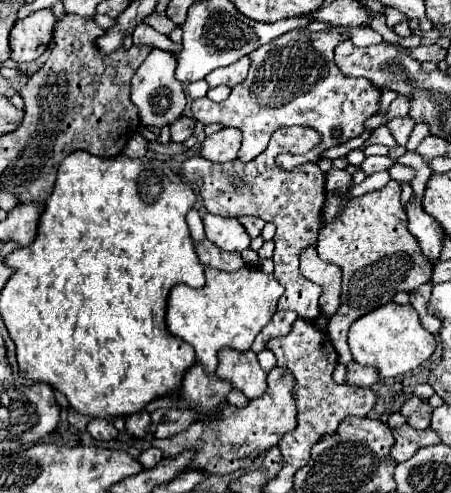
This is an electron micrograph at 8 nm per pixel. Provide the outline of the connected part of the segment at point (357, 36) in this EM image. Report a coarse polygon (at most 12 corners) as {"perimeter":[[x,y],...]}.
{"perimeter":[[346,27],[358,47],[378,45],[382,37],[370,27]]}

